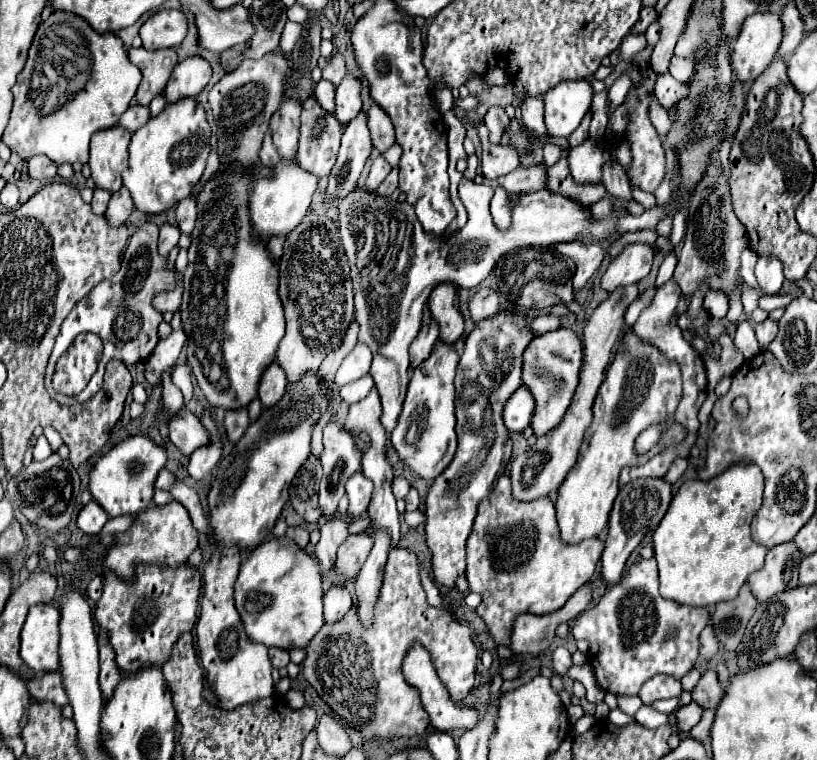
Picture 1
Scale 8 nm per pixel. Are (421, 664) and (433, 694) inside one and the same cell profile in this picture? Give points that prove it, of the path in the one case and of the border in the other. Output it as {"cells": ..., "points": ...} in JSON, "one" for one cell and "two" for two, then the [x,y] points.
{"cells":"one","points":[[429,680]]}

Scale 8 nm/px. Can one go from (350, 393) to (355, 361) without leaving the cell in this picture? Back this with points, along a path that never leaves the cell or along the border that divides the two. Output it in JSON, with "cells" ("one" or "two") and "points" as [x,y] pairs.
{"cells":"two","points":[[340,386],[346,385],[347,383],[352,383],[353,381],[363,378],[365,375],[369,374]]}

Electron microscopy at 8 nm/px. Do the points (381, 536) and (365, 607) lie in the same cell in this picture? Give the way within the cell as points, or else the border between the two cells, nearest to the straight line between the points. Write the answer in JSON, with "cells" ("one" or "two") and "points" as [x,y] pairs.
{"cells":"one","points":[[371,572]]}

